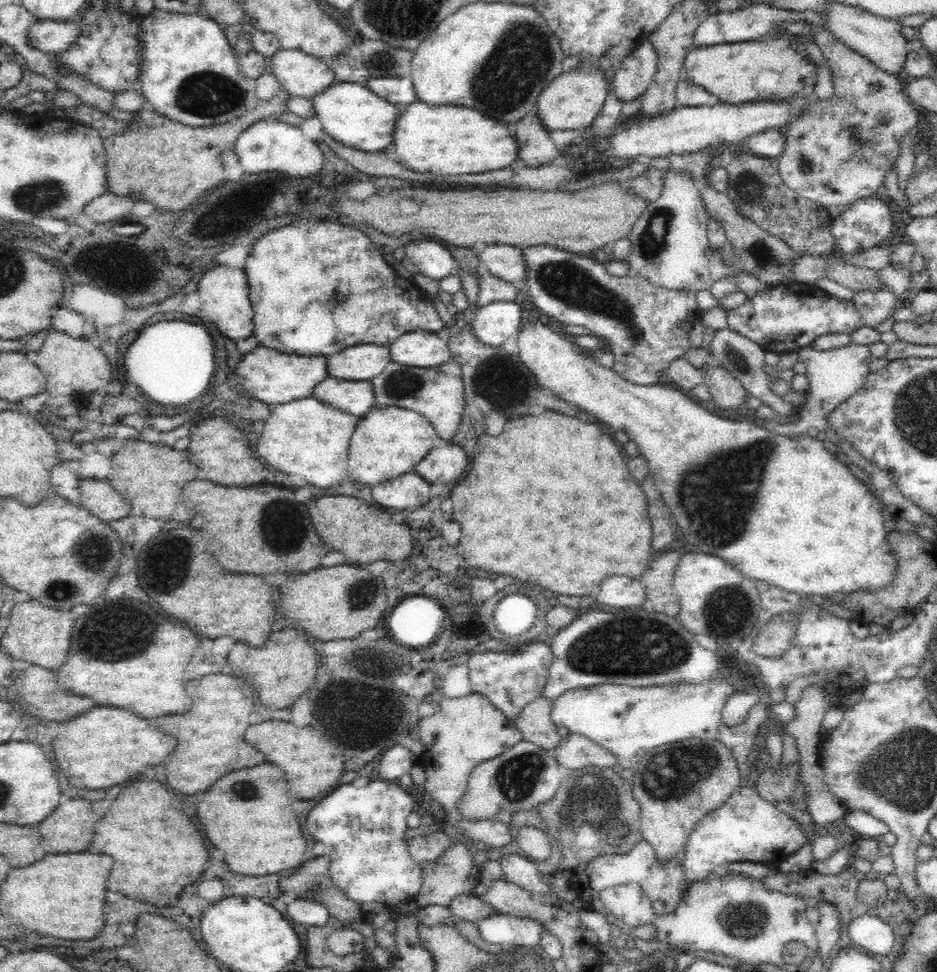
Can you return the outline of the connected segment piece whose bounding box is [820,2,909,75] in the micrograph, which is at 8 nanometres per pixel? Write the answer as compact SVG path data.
M832 2L820 16L826 20L826 28L836 39L868 58L878 68L892 75L903 71L908 55L909 32L903 28L901 18L890 18L889 20L875 16L858 6L836 2Z

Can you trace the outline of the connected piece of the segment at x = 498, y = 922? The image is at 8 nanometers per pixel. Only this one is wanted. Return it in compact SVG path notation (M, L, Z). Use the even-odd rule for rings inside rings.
M498 914L478 920L480 935L486 943L505 948L533 948L536 950L546 931L540 921L532 918Z

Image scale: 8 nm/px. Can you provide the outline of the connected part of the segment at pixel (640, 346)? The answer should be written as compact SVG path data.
M552 245L528 246L522 249L522 255L527 263L526 288L530 290L536 308L564 325L575 324L590 330L590 334L602 341L603 350L614 354L612 369L622 378L642 386L660 384L666 368L676 358L685 356L690 348L688 331L701 318L695 292L660 288L636 275L612 276L604 268L602 257L590 259Z

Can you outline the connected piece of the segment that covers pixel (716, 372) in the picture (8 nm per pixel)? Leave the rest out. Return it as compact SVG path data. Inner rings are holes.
M719 366L707 370L703 383L708 387L714 404L721 410L738 410L749 398L742 383Z

